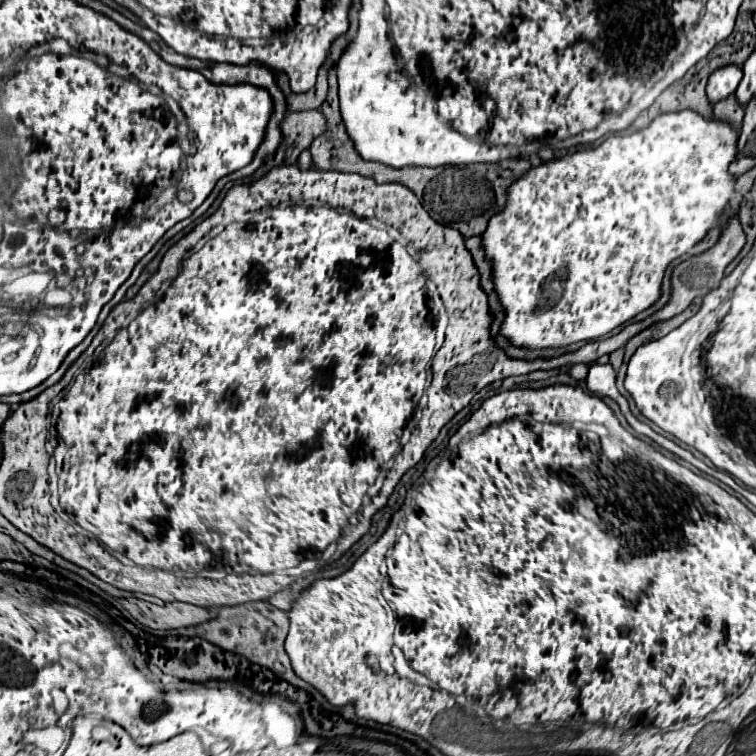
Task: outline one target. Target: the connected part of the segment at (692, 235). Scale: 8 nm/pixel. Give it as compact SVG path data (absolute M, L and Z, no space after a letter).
M674 111L674 113L662 113L658 115L646 129L634 131L630 135L612 135L606 141L602 141L596 147L578 149L574 153L568 153L560 159L542 161L540 165L532 165L522 179L516 179L510 185L510 191L506 193L506 207L498 215L490 217L486 231L482 233L482 249L484 255L490 259L492 267L492 283L494 291L498 295L498 301L504 309L504 321L500 325L500 335L504 335L514 347L522 349L562 349L578 341L596 341L616 327L624 325L638 313L652 307L660 295L662 295L662 279L664 271L674 259L684 257L696 243L700 243L706 233L718 223L718 219L726 213L730 199L734 195L734 183L736 175L728 171L728 165L734 163L738 155L738 133L732 127L730 121L722 119L706 119L698 115L696 111Z

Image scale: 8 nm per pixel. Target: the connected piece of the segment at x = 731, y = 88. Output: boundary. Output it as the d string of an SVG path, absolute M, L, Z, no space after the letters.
M726 65L726 67L720 67L718 71L714 71L710 75L708 87L706 87L710 103L718 103L718 101L726 99L728 95L732 95L736 91L740 79L742 79L742 69L736 65Z

